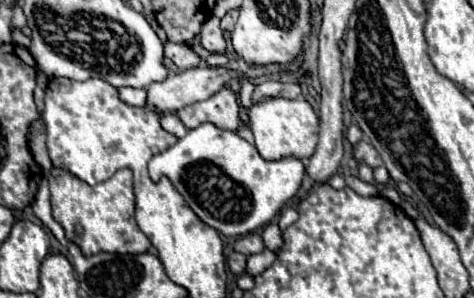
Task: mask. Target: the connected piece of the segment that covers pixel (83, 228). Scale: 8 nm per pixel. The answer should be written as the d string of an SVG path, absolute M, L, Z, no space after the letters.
M53 167L51 171L47 171L47 181L49 181L49 189L51 189L51 205L53 205L53 219L65 229L65 237L67 241L75 243L83 255L91 257L97 255L101 251L107 253L145 253L149 249L149 239L143 235L143 231L137 227L135 221L135 193L133 193L133 173L129 169L121 169L117 171L111 179L97 183L95 187L87 185L85 181L81 181L79 177L71 175L69 171L57 169Z

